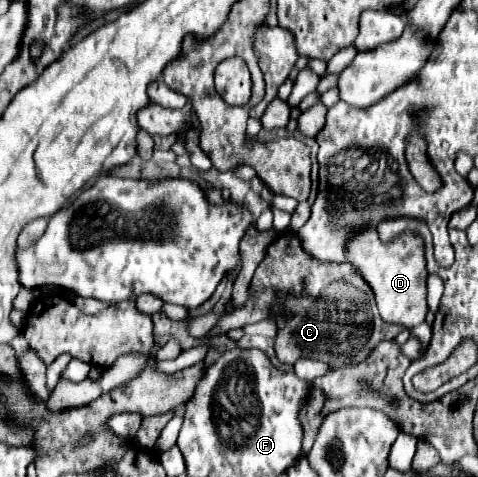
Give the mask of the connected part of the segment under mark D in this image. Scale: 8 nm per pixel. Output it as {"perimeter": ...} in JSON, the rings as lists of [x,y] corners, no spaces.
{"perimeter":[[[373,227],[365,229],[365,233],[357,235],[349,245],[349,263],[357,265],[365,281],[375,291],[375,301],[385,323],[399,323],[407,329],[417,327],[425,321],[427,315],[427,269],[423,255],[423,241],[415,233],[405,233],[393,243],[385,245],[379,241],[377,231]]]}

